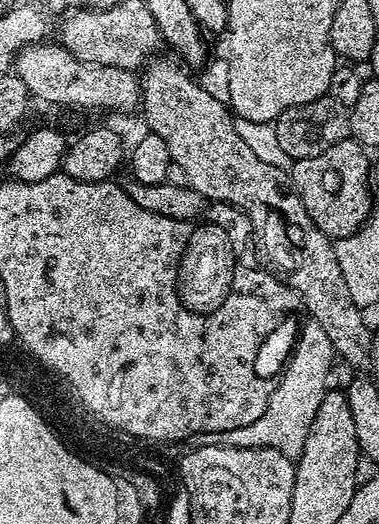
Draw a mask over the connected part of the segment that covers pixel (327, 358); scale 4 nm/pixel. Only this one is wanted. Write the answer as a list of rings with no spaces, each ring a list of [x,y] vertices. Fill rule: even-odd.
[[[307,324],[299,331],[295,350],[279,379],[277,388],[269,396],[269,404],[261,420],[253,420],[245,428],[233,428],[229,432],[209,432],[198,434],[189,439],[190,449],[209,448],[210,446],[228,446],[229,448],[269,448],[281,452],[289,459],[297,460],[309,440],[309,428],[313,428],[313,418],[321,408],[321,400],[329,389],[327,377],[331,374],[331,361],[337,355],[325,328]]]

